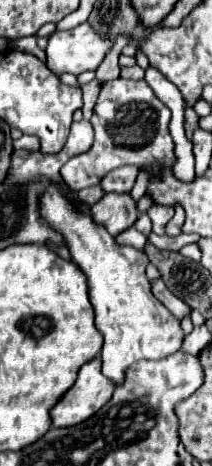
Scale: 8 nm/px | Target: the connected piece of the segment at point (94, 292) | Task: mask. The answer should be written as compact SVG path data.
M50 183L50 187L46 187L44 193L40 193L40 201L38 201L38 215L56 231L62 233L64 245L68 247L72 261L84 271L84 275L88 277L88 291L90 291L90 301L94 305L96 311L96 327L102 333L103 346L102 353L102 373L114 383L114 385L122 385L122 381L126 379L126 369L138 361L158 361L158 359L166 359L170 355L174 355L176 351L180 351L182 341L184 341L184 333L182 327L178 323L178 319L172 317L170 311L164 309L164 305L152 295L150 291L150 281L146 277L146 265L148 265L148 257L134 249L134 247L126 247L116 243L116 239L100 225L94 221L90 209L84 203L76 203L70 197L70 189L58 185L58 183Z

